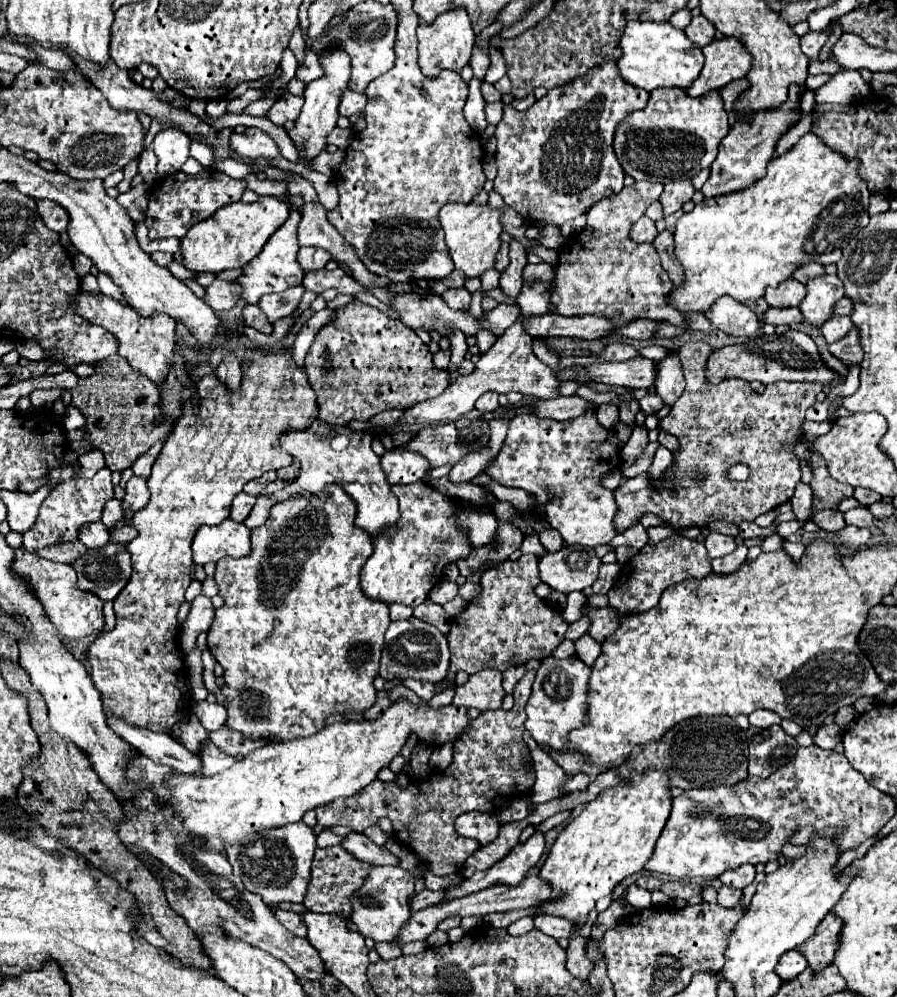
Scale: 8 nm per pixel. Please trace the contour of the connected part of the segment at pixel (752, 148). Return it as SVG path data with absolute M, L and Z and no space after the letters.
M790 85L790 95L788 101L776 109L760 111L756 115L756 119L752 121L736 121L730 129L730 133L724 137L724 141L720 143L720 151L716 161L712 163L712 173L710 179L704 183L702 193L704 197L720 197L726 193L734 193L734 191L744 191L748 189L754 181L760 181L766 175L766 165L772 159L774 147L780 139L780 135L786 133L788 127L792 127L798 119L800 119L800 89L796 85Z

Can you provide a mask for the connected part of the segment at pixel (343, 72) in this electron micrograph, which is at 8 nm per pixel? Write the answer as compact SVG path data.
M328 47L324 49L324 53L320 53L318 57L324 75L316 81L310 81L306 85L306 93L304 93L304 107L300 117L296 119L296 127L292 131L288 131L290 139L294 141L296 147L304 147L306 149L306 157L314 159L322 149L326 149L326 135L336 127L336 119L338 119L338 105L340 105L340 97L342 93L348 89L348 77L352 73L352 65L350 65L350 57L348 53L344 53L344 49L340 47Z

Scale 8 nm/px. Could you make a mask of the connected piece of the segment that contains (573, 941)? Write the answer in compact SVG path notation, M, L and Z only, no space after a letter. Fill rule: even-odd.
M596 911L590 913L588 921L584 925L576 925L574 935L570 937L570 947L568 947L568 963L566 969L572 973L572 977L580 979L580 981L588 981L594 963L588 961L588 957L584 955L586 949L586 939L590 937L590 927L596 921Z

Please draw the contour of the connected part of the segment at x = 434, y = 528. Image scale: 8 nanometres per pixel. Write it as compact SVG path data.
M422 481L392 485L392 493L400 501L400 521L374 541L374 553L360 573L360 585L364 595L374 601L418 607L428 597L428 591L442 579L444 567L468 555L470 541L450 519L450 513L458 505L454 499L440 495Z

